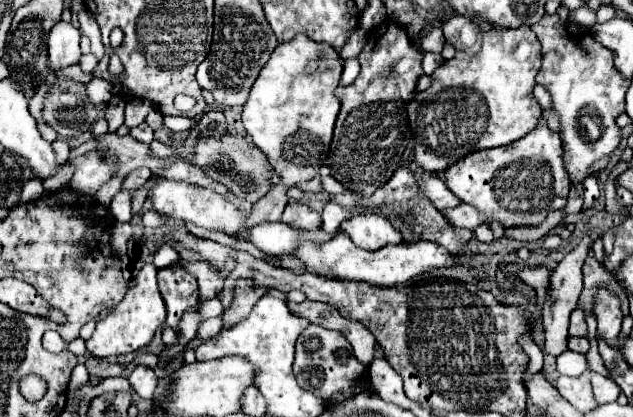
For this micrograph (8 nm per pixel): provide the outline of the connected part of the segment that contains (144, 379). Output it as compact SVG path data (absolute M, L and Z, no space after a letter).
M137 365L129 375L129 383L139 397L151 399L155 393L155 387L157 387L157 377L155 377L153 369L149 369L145 365Z

